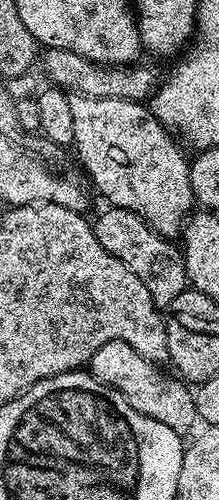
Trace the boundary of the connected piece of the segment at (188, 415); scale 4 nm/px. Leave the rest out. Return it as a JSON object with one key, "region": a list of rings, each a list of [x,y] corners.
{"region":[[[122,341],[103,343],[103,347],[99,347],[99,351],[95,351],[95,355],[91,355],[87,369],[104,385],[110,385],[112,389],[119,390],[127,399],[127,403],[131,403],[131,407],[135,407],[135,411],[139,411],[159,423],[167,423],[167,427],[171,427],[171,431],[176,433],[189,435],[194,432],[193,424],[198,424],[199,421],[194,390],[184,380],[160,373],[157,370],[160,368],[154,362],[143,359],[143,355],[139,355],[139,351],[135,351],[135,347]]]}

